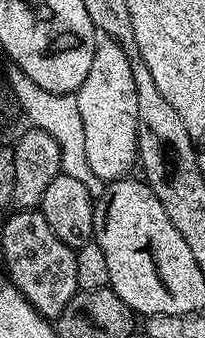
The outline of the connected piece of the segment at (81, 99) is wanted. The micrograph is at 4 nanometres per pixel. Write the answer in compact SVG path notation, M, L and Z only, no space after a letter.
M103 39L96 44L93 63L85 83L74 94L77 111L81 111L81 124L85 127L85 151L93 170L93 175L105 183L120 181L128 176L137 165L139 156L139 124L137 123L137 83L133 83L133 72L125 51L117 42Z

